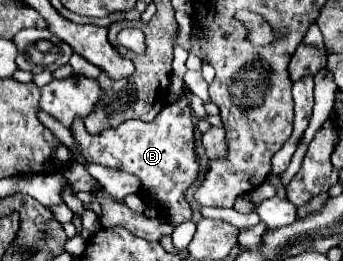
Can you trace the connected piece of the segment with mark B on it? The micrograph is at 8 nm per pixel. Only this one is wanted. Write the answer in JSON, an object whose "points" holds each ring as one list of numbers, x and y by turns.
{"points":[[188,98,164,106,152,122,126,120,118,128,104,130,98,136,88,134,84,124,76,124,72,134,82,148,82,156,76,156,76,162,96,162,106,168,138,176,140,194,146,198,144,202,164,216,174,228,192,218,192,208,184,192,200,174,200,158,196,154,194,116]]}

